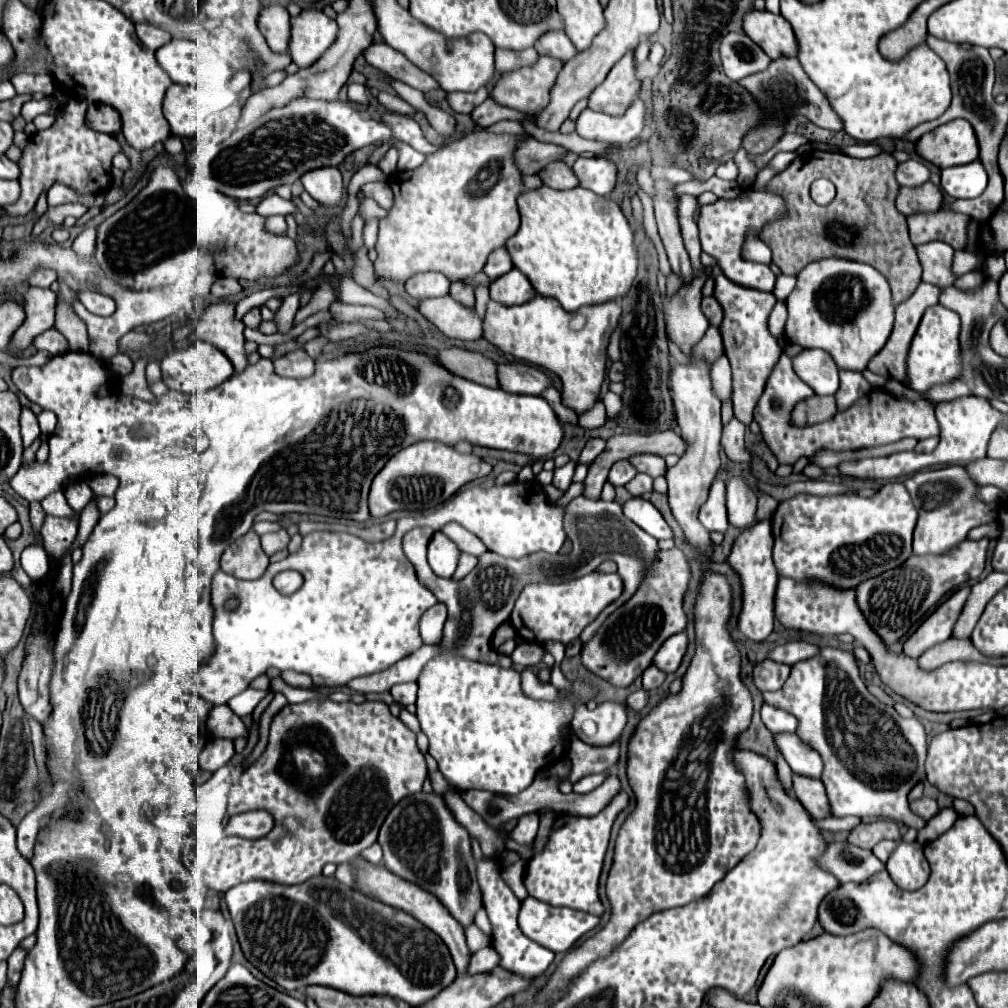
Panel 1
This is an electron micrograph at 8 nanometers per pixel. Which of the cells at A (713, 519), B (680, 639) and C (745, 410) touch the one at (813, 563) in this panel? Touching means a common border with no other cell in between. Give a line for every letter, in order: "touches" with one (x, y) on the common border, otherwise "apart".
A: apart
B: apart
C: apart

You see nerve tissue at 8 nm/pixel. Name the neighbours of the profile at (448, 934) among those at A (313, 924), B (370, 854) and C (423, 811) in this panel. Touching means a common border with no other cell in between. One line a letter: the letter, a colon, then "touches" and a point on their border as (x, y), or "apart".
A: touches (417, 920)
B: touches (372, 862)
C: touches (425, 890)

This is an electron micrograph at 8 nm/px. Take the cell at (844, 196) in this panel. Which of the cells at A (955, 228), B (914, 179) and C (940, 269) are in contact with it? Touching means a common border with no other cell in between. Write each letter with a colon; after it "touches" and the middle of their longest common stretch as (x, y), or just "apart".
A: touches (909, 233)
B: touches (895, 176)
C: touches (920, 263)

